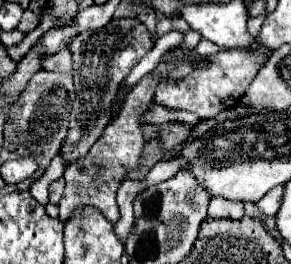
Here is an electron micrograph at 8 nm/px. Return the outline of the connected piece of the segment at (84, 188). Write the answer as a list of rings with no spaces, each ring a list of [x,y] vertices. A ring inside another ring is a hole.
[[[151,71],[147,73],[127,95],[125,105],[119,113],[119,117],[115,121],[111,121],[103,133],[103,137],[99,137],[99,141],[91,147],[91,153],[79,161],[73,161],[67,169],[65,169],[65,191],[59,203],[59,219],[65,223],[71,219],[71,215],[75,213],[75,209],[91,205],[97,211],[101,211],[111,223],[115,223],[119,219],[119,207],[115,201],[115,193],[117,187],[121,185],[121,181],[133,173],[133,171],[147,171],[145,169],[145,161],[141,159],[141,151],[145,147],[145,141],[141,137],[141,127],[145,121],[141,121],[141,115],[145,113],[147,105],[153,101],[153,93],[159,81],[159,73]]]

